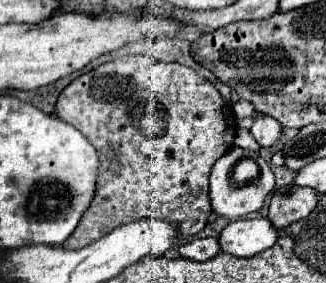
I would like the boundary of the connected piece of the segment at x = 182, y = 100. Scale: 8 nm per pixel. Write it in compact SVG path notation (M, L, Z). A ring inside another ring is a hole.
M146 54L122 56L74 78L58 96L56 114L58 118L72 122L90 142L94 142L102 162L96 196L82 216L80 226L64 246L88 246L114 228L142 218L158 218L178 224L182 240L196 236L206 226L212 212L208 176L216 160L234 146L238 128L232 106L208 78L196 74L188 66L158 62Z

